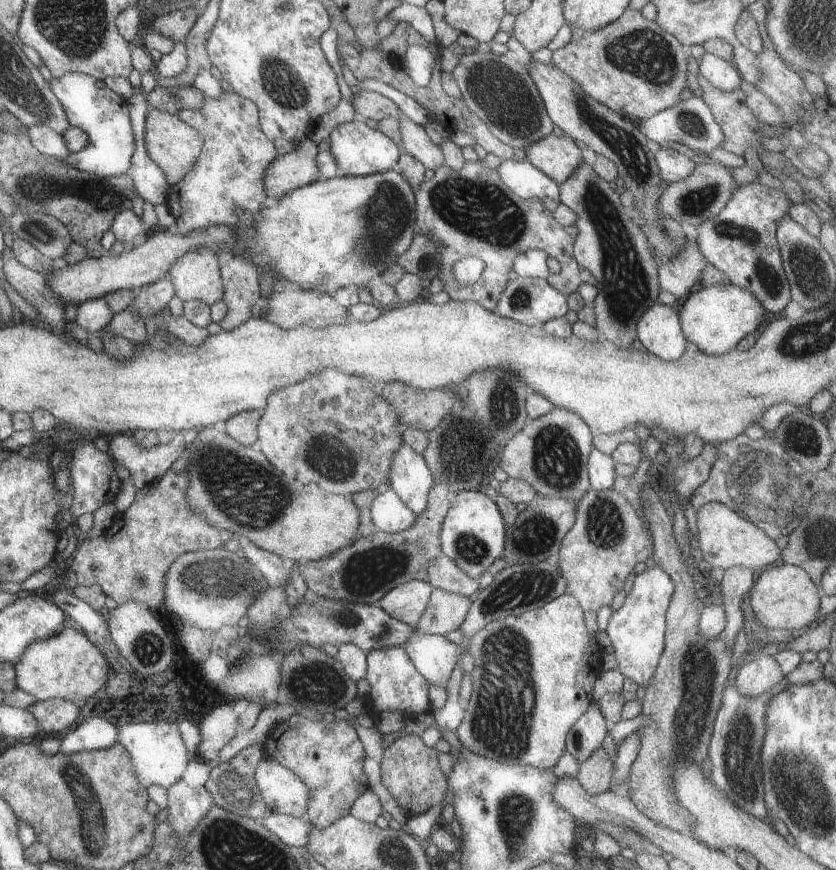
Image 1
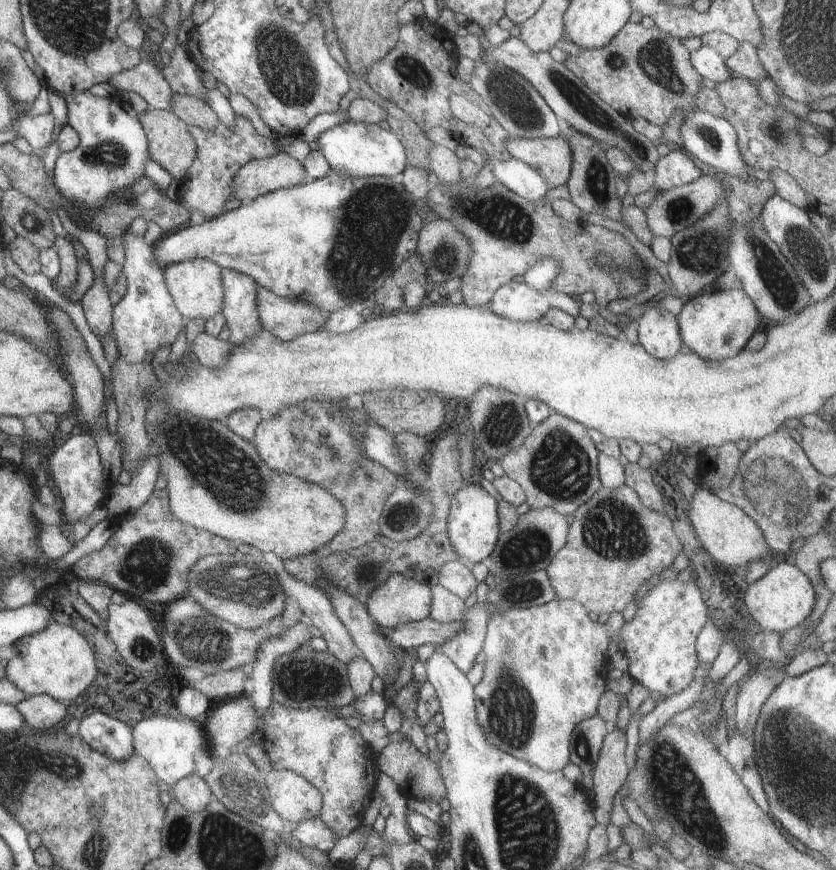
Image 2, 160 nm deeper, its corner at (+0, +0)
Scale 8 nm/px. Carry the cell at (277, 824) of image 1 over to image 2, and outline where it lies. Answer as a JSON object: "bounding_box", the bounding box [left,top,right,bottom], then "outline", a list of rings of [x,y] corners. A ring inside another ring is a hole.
{"bounding_box":[292,819,340,852],"outline":[[[322,819],[299,822],[292,833],[294,840],[303,846],[328,852],[340,838]]]}

